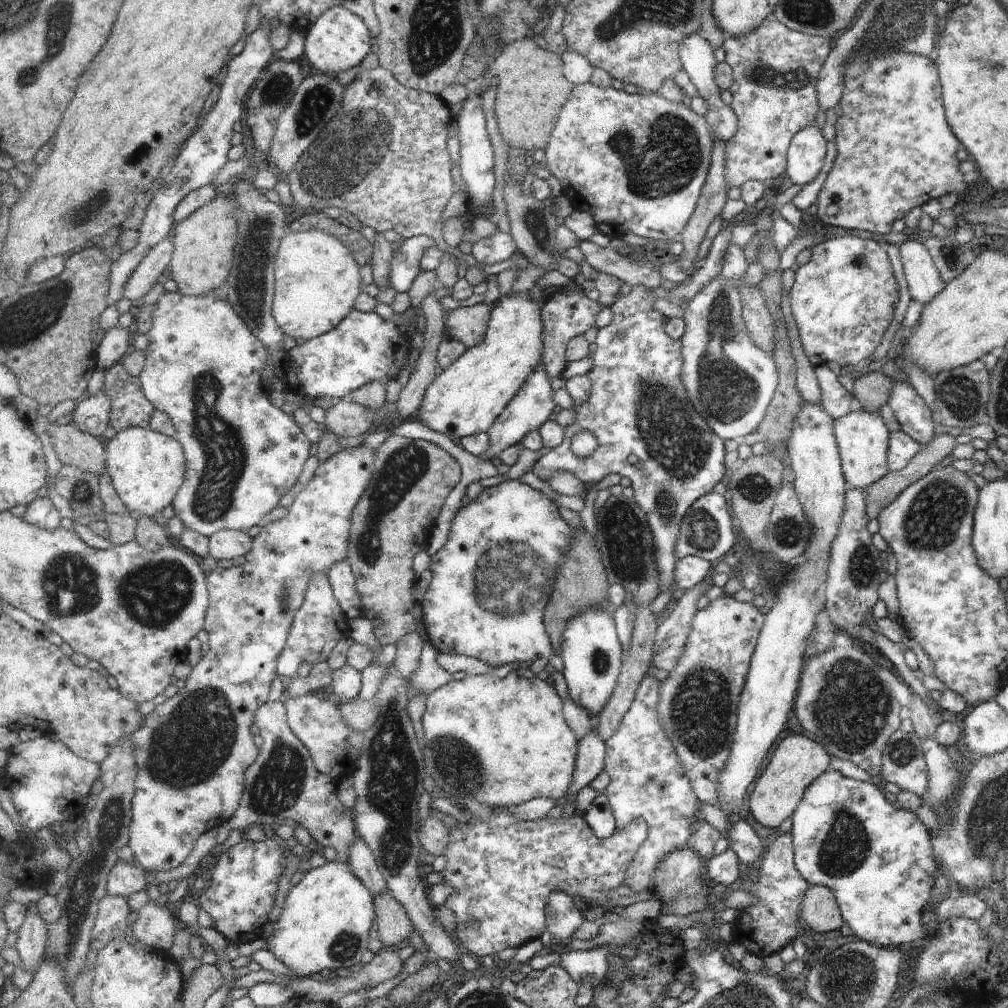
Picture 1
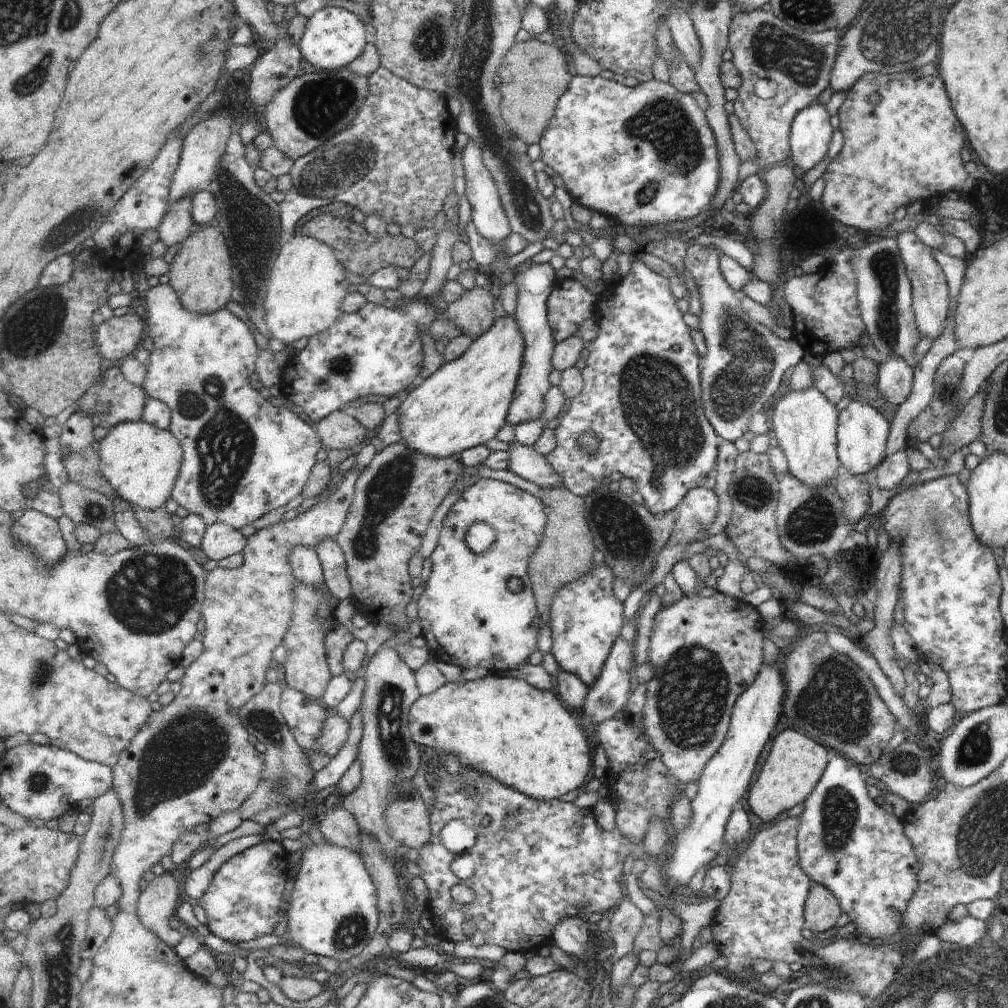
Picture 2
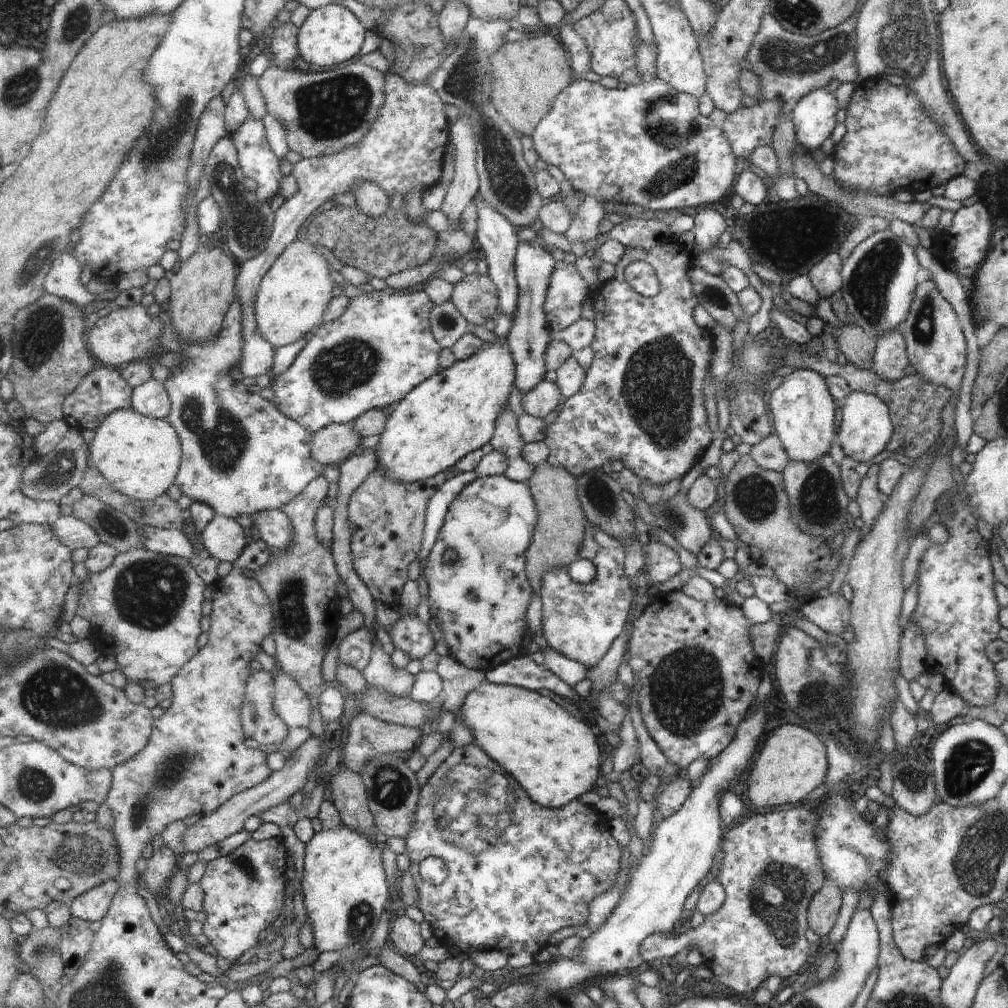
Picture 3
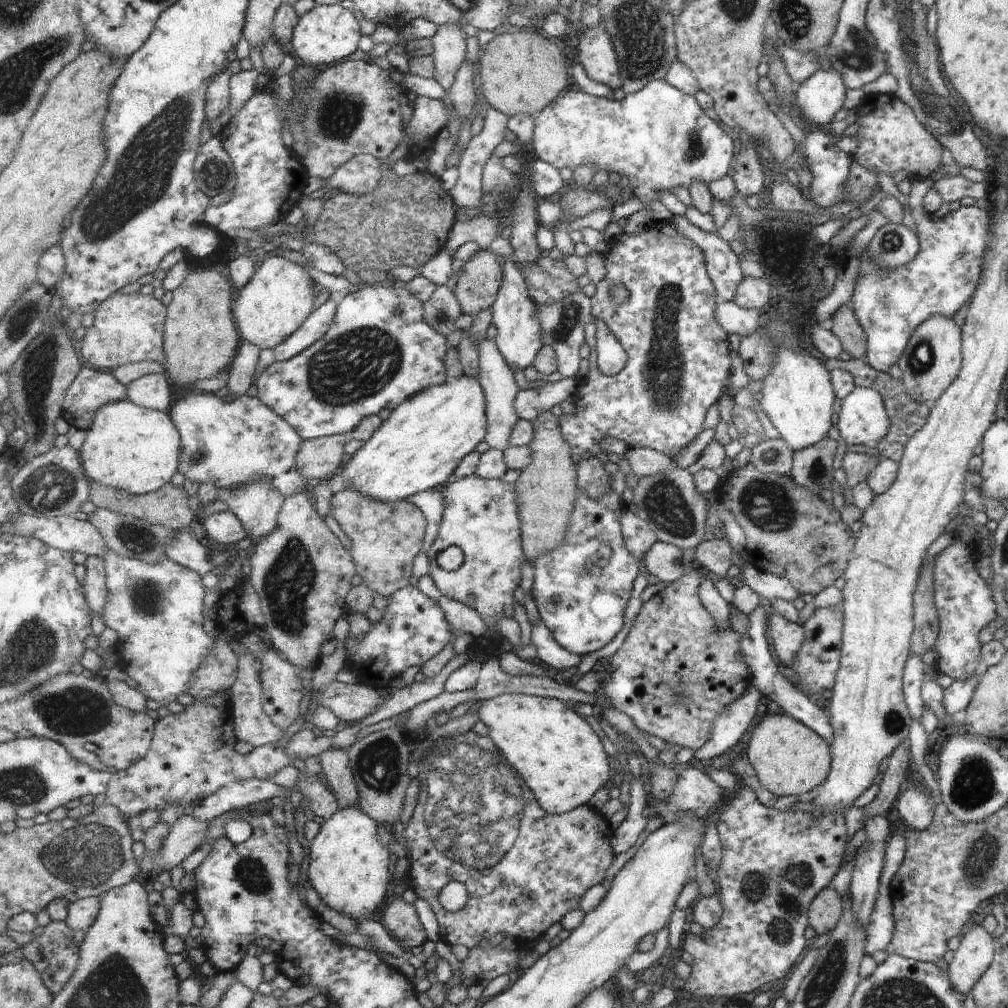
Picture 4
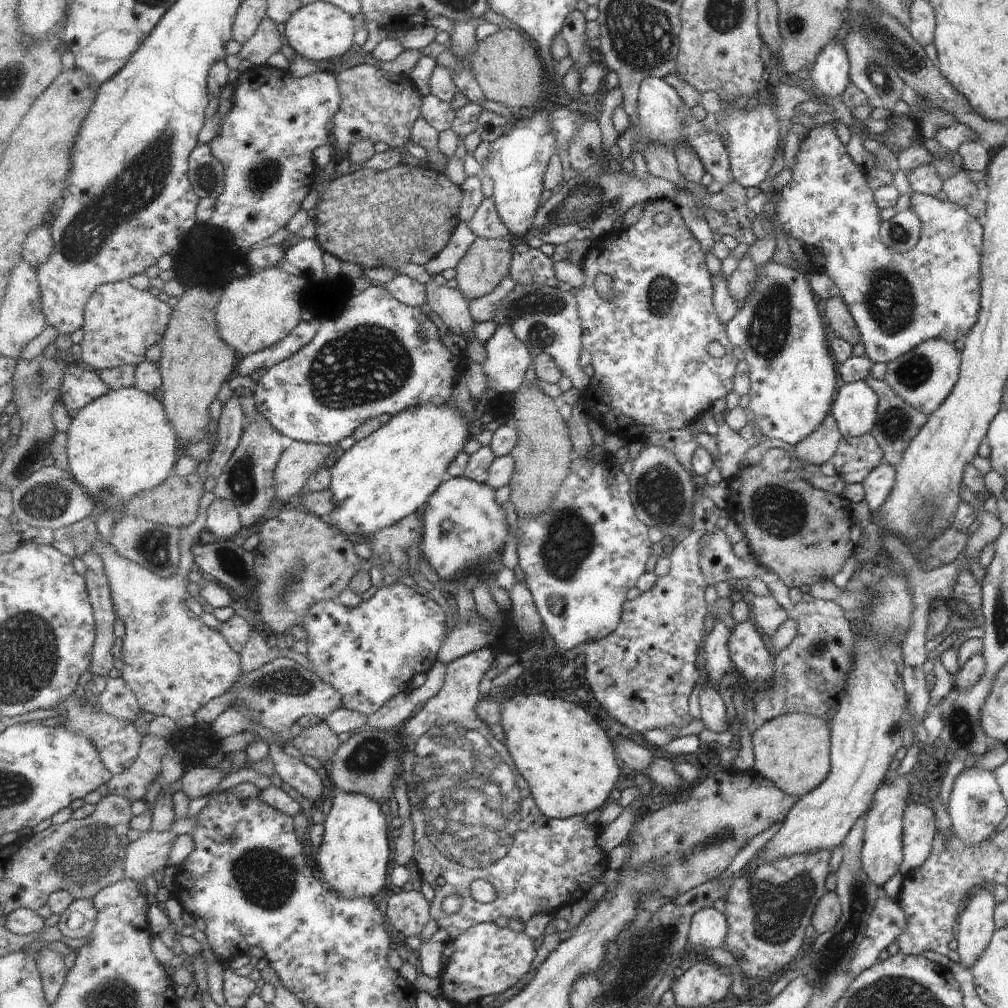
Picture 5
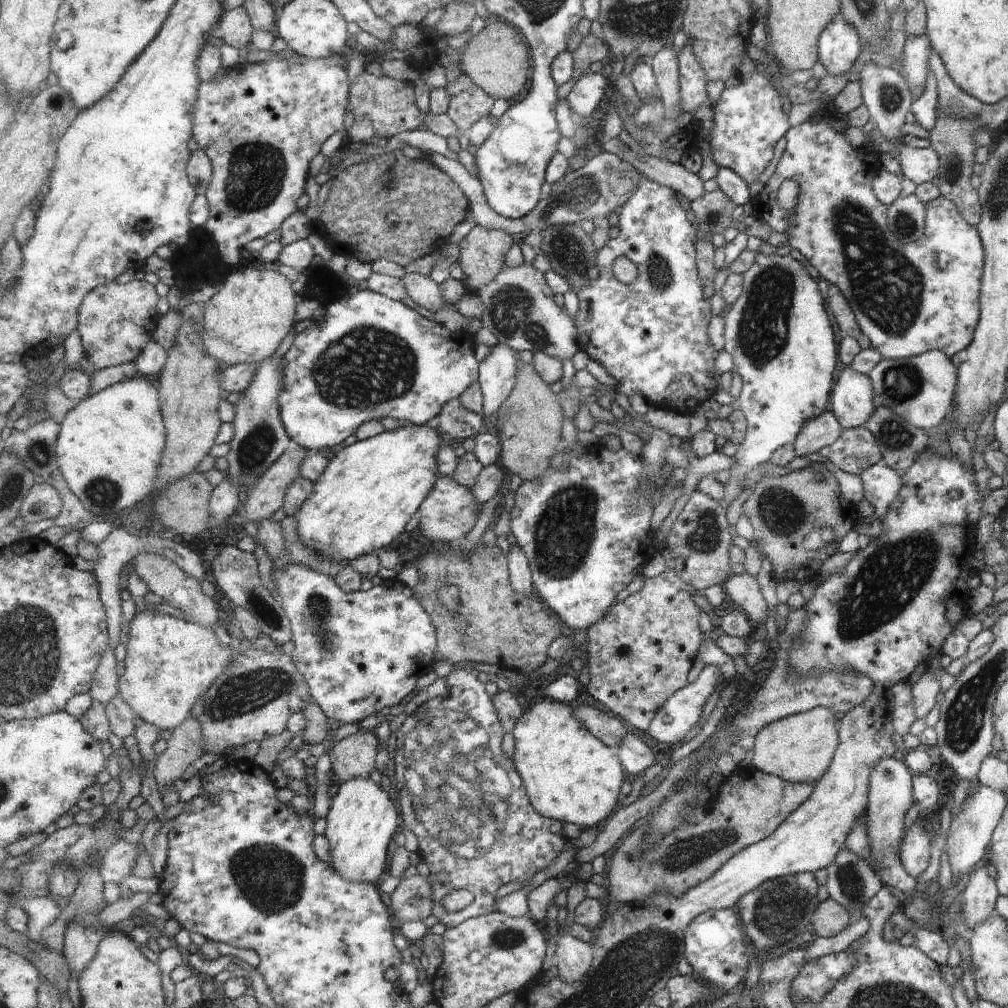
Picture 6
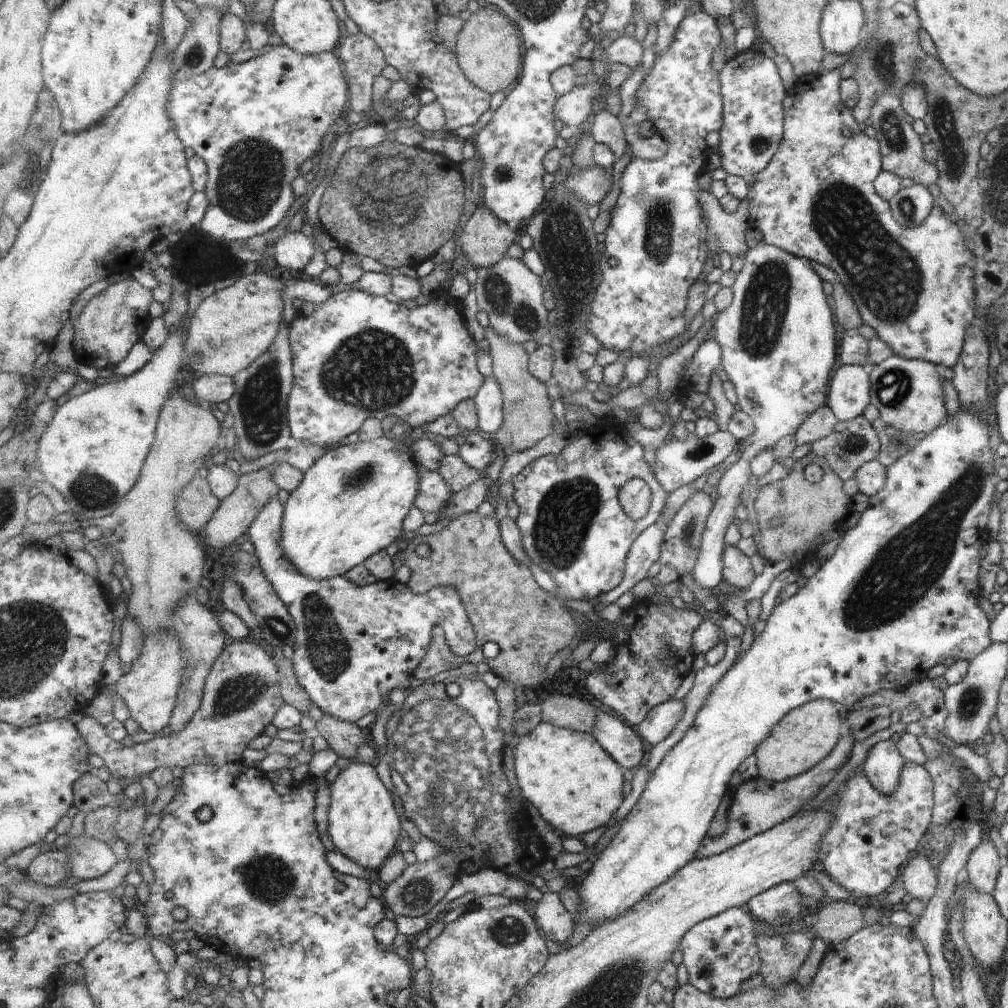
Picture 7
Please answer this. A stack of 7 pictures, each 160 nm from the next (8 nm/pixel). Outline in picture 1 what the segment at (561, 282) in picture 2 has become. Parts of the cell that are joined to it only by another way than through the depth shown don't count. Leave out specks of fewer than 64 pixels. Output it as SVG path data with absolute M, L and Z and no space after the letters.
M564 288L561 292L544 300L542 306L542 319L544 322L544 353L542 362L549 378L561 377L567 368L566 350L569 341L576 336L584 335L597 322L597 314L603 310L604 304L593 301L586 296L580 296Z

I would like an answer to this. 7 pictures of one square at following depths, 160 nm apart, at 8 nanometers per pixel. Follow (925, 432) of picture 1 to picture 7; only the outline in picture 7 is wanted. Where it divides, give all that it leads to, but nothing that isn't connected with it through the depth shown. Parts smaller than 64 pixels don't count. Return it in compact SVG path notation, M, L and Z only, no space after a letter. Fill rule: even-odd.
M831 69L830 71L821 71L809 73L798 77L796 89L792 91L792 103L788 109L785 109L785 118L783 120L784 140L780 144L779 150L772 156L771 162L753 176L753 184L749 184L748 191L748 220L751 228L757 228L763 237L762 242L766 245L773 245L796 257L805 256L809 260L814 260L817 264L822 264L833 270L834 278L842 284L842 287L848 292L853 301L862 324L867 324L875 330L875 334L892 350L893 355L904 359L926 360L934 365L952 366L957 362L960 350L962 349L964 334L966 328L975 323L974 308L974 288L972 285L972 252L965 245L963 234L957 224L955 217L951 218L939 207L933 205L929 211L928 217L918 226L912 229L902 229L891 216L888 202L883 200L872 187L873 179L881 171L880 152L877 140L863 133L859 124L851 116L850 109L845 107L839 99L838 82L840 80L839 71ZM841 128L851 128L854 135L845 137L841 135Z

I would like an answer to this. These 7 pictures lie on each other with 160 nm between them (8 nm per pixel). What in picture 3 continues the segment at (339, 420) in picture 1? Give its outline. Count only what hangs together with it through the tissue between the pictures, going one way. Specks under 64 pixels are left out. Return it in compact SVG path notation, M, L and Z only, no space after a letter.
M333 423L314 434L312 453L324 466L340 466L355 454L362 438L352 423Z

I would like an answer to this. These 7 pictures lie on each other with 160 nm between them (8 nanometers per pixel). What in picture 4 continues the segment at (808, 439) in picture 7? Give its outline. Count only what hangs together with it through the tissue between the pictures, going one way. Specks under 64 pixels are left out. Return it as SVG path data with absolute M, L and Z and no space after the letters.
M823 437L817 444L792 452L789 478L804 488L811 496L820 497L821 490L830 490L833 486L833 472L831 462L835 448L840 441Z

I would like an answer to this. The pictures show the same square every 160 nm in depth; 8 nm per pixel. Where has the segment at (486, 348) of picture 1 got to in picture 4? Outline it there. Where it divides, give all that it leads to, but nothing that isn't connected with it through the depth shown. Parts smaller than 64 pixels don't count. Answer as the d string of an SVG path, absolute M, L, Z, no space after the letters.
M462 374L457 378L449 378L442 385L427 387L394 409L340 472L352 481L351 489L384 503L399 503L417 493L443 488L452 481L461 461L486 440L489 426L487 410L485 391L478 378Z

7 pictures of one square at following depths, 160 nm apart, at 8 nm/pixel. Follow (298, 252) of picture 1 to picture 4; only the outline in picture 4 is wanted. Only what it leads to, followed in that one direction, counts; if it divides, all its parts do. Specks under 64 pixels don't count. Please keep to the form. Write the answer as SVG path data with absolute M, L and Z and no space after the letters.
M279 252L268 253L234 303L234 318L241 339L256 344L260 349L274 349L283 344L316 310L315 298L319 288L305 265L300 266Z

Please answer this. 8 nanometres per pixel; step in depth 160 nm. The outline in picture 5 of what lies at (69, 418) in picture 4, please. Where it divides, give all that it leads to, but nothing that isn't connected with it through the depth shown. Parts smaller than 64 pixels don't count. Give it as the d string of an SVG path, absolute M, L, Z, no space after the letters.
M75 360L68 361L61 400L66 414L72 416L94 400L111 392L112 388L99 376L97 370Z

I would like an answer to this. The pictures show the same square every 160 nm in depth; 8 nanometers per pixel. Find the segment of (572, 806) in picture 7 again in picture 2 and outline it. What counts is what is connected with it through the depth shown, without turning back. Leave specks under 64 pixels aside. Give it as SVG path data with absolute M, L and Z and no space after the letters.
M491 674L474 681L464 681L463 684L447 682L440 689L437 689L431 694L423 695L415 702L410 710L409 722L412 738L417 744L422 744L426 747L423 752L423 758L429 763L429 770L434 772L444 770L444 764L441 763L442 758L458 757L464 768L471 768L484 775L488 774L489 777L493 777L505 786L514 788L539 802L549 802L561 798L563 794L573 792L573 790L580 792L586 782L591 778L591 772L593 770L593 748L591 748L588 737L585 736L584 729L580 727L576 719L576 714L573 714L573 712L565 706L565 702L561 698L557 698L552 691L537 689L522 679Z

